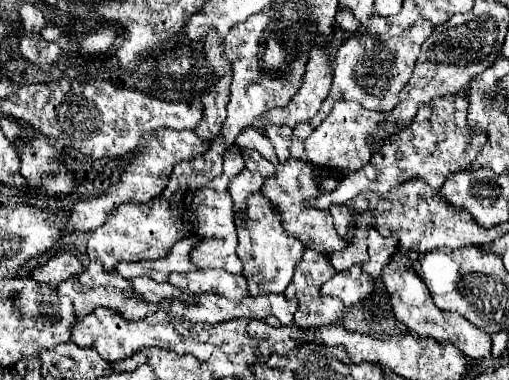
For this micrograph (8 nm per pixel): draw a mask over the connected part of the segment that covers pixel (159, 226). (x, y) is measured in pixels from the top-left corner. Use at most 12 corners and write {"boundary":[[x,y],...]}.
{"boundary":[[154,198],[118,206],[86,254],[118,262],[164,258],[192,234],[184,210]]}

